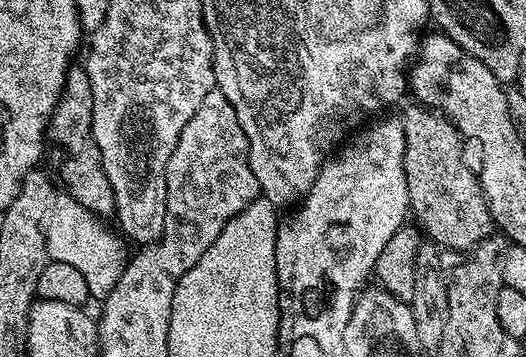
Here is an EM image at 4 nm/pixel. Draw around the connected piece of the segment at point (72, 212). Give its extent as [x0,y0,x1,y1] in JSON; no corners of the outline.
[45,194,126,298]

